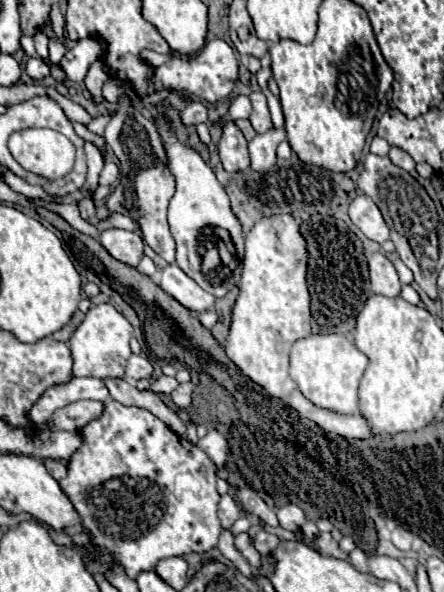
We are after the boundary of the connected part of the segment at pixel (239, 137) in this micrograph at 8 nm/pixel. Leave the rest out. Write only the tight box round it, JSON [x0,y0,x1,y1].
[218,122,250,172]

